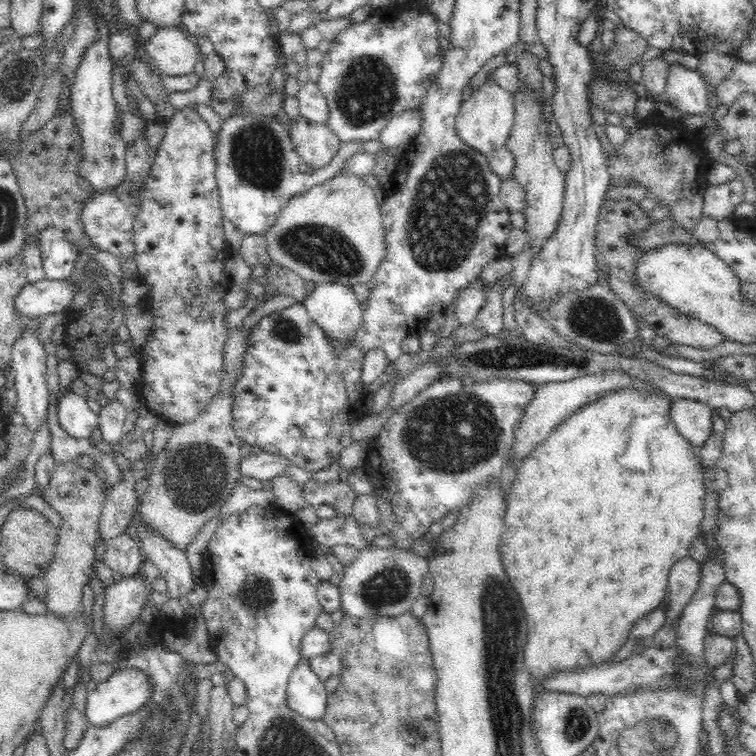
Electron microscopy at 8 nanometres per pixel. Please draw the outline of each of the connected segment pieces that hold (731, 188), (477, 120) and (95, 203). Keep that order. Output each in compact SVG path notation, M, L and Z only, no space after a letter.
M738 177L721 185L710 184L704 193L701 216L716 219L716 222L728 218L734 207L743 202L744 191L744 183Z
M486 81L480 89L472 92L466 101L462 101L459 108L455 126L456 135L470 148L482 153L484 156L496 148L504 146L515 120L514 107L512 106L512 93L500 87L498 83Z
M127 178L114 188L100 192L94 190L90 198L82 200L82 210L80 210L80 225L84 229L84 235L88 237L94 248L109 252L119 259L135 260L135 244L133 243L133 222L135 216L139 213L141 202L143 201L143 190L145 189L145 180L133 184Z

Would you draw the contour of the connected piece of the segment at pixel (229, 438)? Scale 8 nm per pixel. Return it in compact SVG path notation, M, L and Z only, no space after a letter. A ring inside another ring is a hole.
M240 328L232 330L228 335L223 358L223 372L219 392L212 400L212 404L205 408L205 412L196 417L196 420L186 424L174 425L166 448L155 456L154 467L150 470L150 475L146 478L149 481L147 492L139 496L139 518L141 522L155 528L166 540L169 540L178 550L184 550L201 528L211 519L220 514L225 500L230 496L233 486L243 479L240 471L241 442L232 428L232 394L237 373L243 364L243 355L249 340L248 332L241 332Z

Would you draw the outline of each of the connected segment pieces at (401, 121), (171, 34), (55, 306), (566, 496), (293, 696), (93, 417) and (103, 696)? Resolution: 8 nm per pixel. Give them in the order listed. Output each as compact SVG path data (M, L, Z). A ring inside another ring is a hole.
M419 107L406 110L394 116L382 129L379 141L383 142L383 150L395 150L408 145L422 128L422 111Z
M179 26L156 29L144 50L157 72L168 76L192 73L202 58L195 39Z
M44 279L28 283L16 294L12 309L15 314L24 317L46 318L49 315L59 317L68 310L74 296L72 286L64 280Z
M634 387L607 393L594 402L584 404L582 408L578 408L576 412L564 419L551 431L548 438L540 443L540 446L532 450L528 458L524 458L523 463L516 470L515 479L506 496L506 512L503 520L505 528L499 549L506 574L524 604L524 612L530 628L528 646L524 649L524 660L535 687L544 680L544 676L554 674L558 670L579 670L610 660L628 640L626 634L630 632L630 626L636 623L636 620L646 616L648 612L664 605L671 566L681 558L689 556L690 542L700 534L700 524L704 518L704 495L707 490L703 468L695 452L696 448L693 448L677 431L671 419L672 402L673 398L665 393L638 391Z
M304 658L291 672L286 688L286 707L310 721L323 718L330 688L310 668Z
M68 393L57 404L59 424L70 436L91 439L92 432L99 426L97 415L78 394Z
M134 668L115 670L104 682L98 683L94 690L88 691L86 694L86 720L90 726L108 726L118 717L131 715L138 711L148 701L150 692L152 692L152 687L150 687L150 681L146 679L144 671Z

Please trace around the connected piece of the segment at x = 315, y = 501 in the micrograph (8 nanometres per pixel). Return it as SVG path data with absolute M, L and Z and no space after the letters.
M308 479L301 486L301 493L307 504L315 508L323 504L330 505L336 509L335 516L342 518L353 514L353 504L358 496L347 480L340 479L330 482Z

